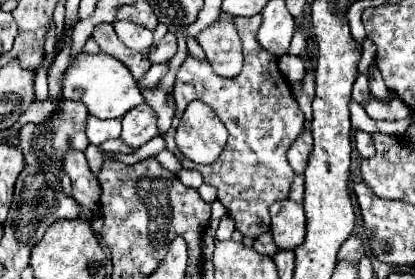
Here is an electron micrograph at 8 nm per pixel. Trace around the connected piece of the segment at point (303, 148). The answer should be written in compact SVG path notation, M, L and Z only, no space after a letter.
M304 129L304 133L300 133L300 137L296 137L296 141L288 149L288 161L296 173L304 173L310 151L312 151L312 133L310 129Z

